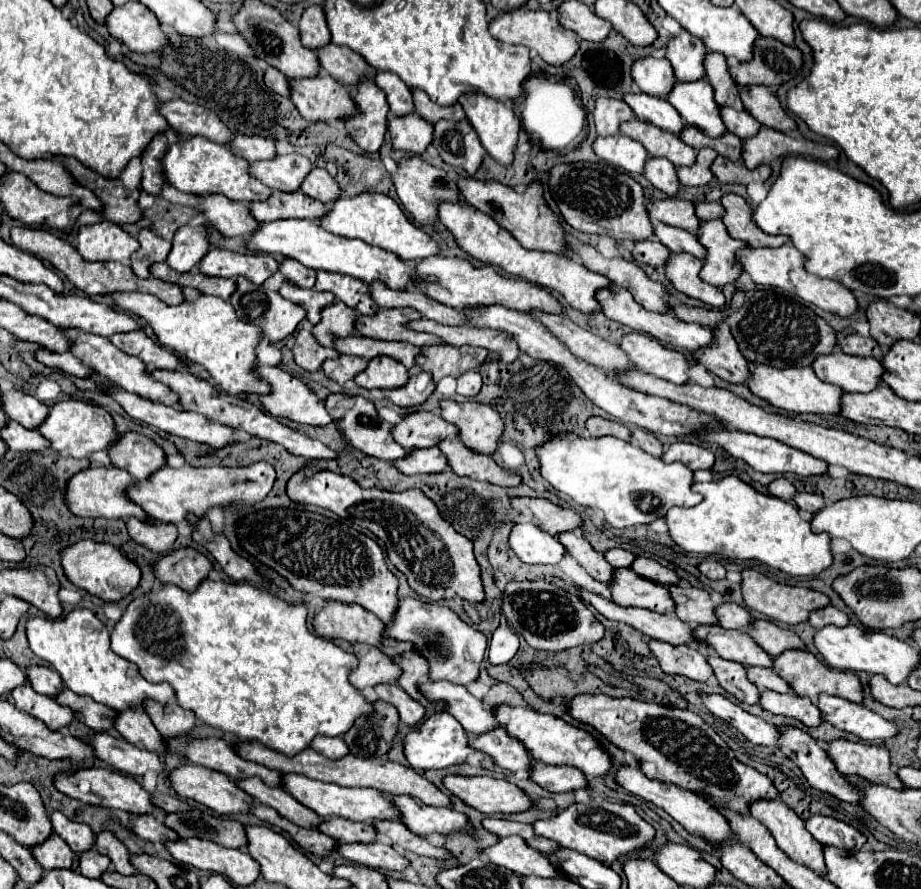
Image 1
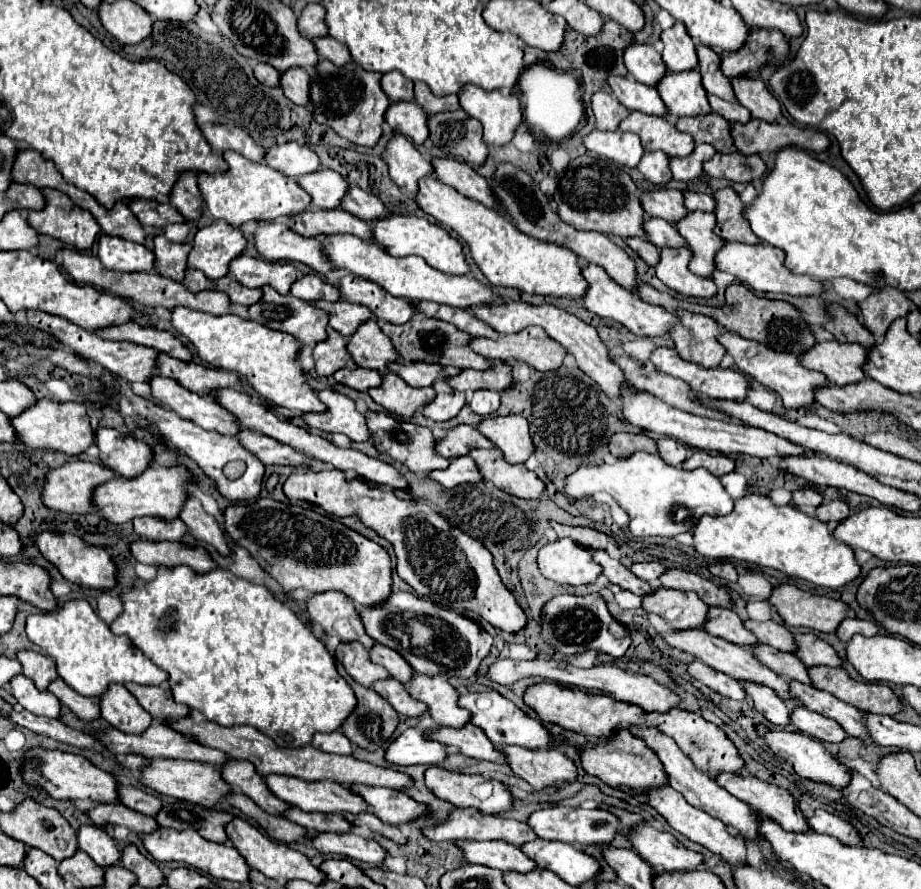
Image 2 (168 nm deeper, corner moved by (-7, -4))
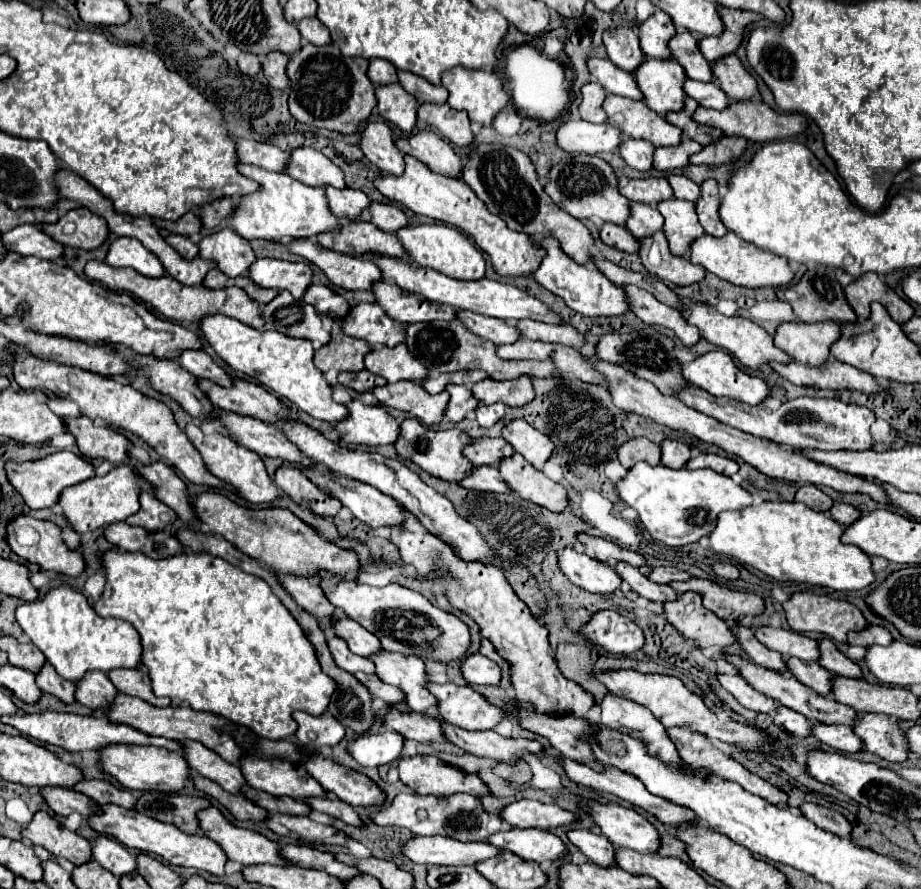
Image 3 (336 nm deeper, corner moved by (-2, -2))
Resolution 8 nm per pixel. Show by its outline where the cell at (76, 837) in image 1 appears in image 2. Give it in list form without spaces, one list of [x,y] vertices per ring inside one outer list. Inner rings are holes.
[[[83,825],[77,833],[79,849],[85,851],[99,867],[113,867],[121,861],[115,841],[97,825]]]

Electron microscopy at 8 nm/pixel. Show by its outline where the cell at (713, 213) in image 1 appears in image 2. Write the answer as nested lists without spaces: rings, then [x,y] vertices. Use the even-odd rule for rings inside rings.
[[[685,191],[683,197],[685,197],[685,207],[687,207],[689,211],[695,211],[695,209],[699,209],[699,211],[711,211],[711,209],[715,207],[713,197],[711,197],[711,195],[705,195],[705,193]]]

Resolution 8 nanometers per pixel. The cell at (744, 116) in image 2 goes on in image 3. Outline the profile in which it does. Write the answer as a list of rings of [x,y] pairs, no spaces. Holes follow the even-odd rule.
[[[688,79],[684,85],[684,91],[688,97],[696,99],[702,107],[708,107],[708,109],[726,109],[730,105],[728,95],[716,85],[716,81],[702,83],[702,81]]]

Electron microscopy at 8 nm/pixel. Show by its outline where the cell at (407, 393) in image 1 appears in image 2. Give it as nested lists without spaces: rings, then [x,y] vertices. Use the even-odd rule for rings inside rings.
[[[439,379],[433,389],[437,391],[437,399],[423,409],[423,415],[433,421],[449,421],[457,417],[457,413],[465,407],[467,397],[465,393],[455,391],[445,379]]]

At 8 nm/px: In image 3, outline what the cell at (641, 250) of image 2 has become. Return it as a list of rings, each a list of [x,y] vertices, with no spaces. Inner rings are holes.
[[[604,223],[604,227],[600,229],[600,237],[606,245],[616,247],[620,251],[626,251],[626,253],[638,253],[640,251],[640,241],[626,227]]]

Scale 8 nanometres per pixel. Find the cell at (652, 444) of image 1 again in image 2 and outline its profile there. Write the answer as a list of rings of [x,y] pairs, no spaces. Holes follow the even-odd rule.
[[[669,437],[659,439],[657,447],[659,447],[659,455],[669,465],[677,465],[679,467],[687,459],[687,447],[683,443],[677,443],[677,441],[669,439]]]

